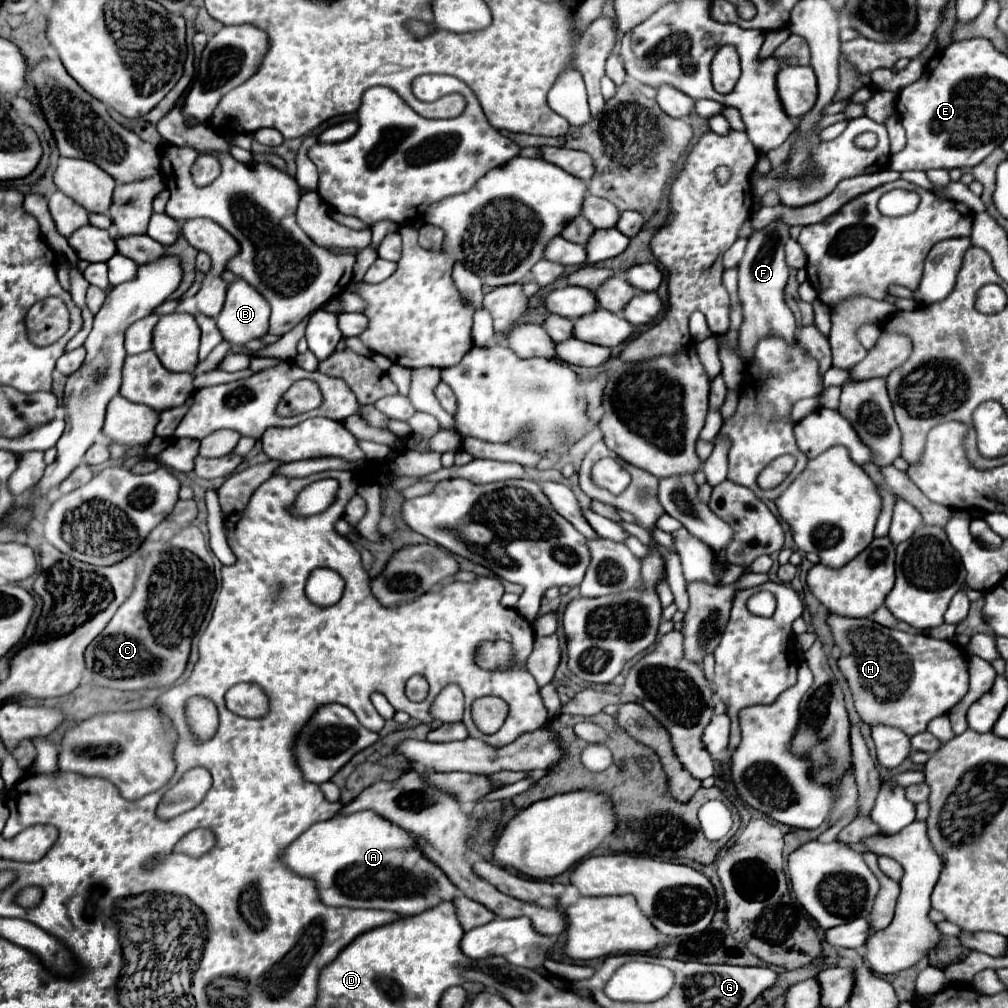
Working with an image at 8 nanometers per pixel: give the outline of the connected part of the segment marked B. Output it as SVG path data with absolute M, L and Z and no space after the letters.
M244 279L228 285L226 303L216 319L218 329L232 345L244 345L268 333L268 301Z

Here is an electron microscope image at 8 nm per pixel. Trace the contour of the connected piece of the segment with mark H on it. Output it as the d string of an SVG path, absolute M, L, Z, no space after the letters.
M830 615L828 625L842 649L838 665L850 683L854 707L864 723L892 725L912 737L926 731L934 717L948 713L968 691L968 657L950 641L902 633L876 625L872 619Z

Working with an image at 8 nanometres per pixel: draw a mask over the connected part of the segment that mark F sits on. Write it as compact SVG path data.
M774 221L764 229L752 233L746 253L738 265L740 271L740 301L744 309L744 323L740 327L740 351L744 361L752 361L752 349L756 341L768 333L776 333L786 341L794 341L796 321L788 305L784 303L784 287L788 281L788 265L784 259L784 243L790 239L790 225Z

